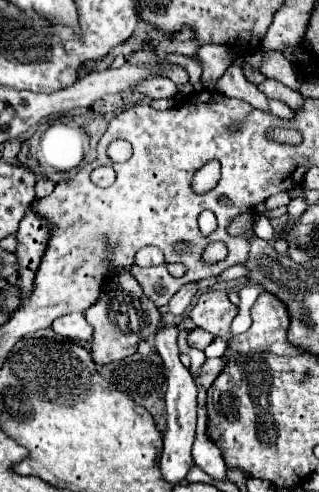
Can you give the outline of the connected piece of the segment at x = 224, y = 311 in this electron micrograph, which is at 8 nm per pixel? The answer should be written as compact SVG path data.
M212 290L200 296L198 304L190 312L190 318L198 328L208 330L214 336L222 336L229 331L230 322L236 314L238 314L238 308L228 300L226 292Z

